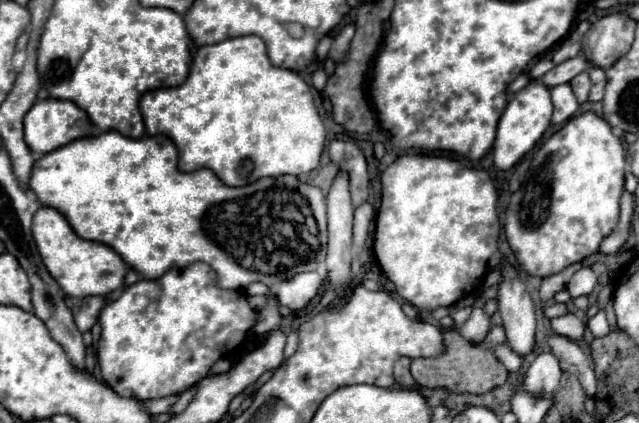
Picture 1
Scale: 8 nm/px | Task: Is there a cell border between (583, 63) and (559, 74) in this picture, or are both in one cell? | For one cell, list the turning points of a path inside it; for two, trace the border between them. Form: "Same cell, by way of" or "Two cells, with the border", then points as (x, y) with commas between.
Same cell, by way of (571, 63)

